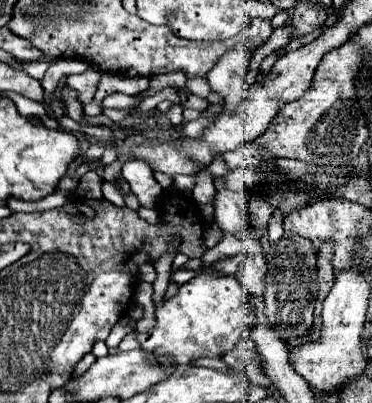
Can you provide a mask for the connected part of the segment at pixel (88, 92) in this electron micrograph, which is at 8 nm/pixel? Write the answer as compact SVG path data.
M89 67L89 69L87 69L85 73L81 73L81 75L69 75L69 77L65 79L65 87L77 91L77 99L79 99L81 103L89 103L89 101L93 101L93 95L95 95L95 91L97 91L99 77L101 77L101 73L99 73L97 69L93 69L93 67Z

